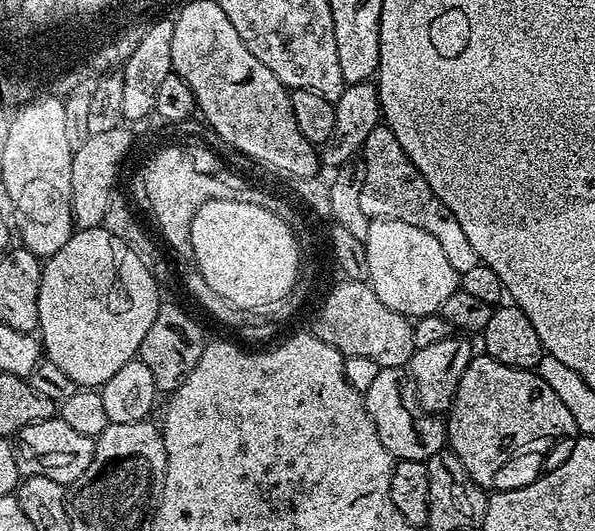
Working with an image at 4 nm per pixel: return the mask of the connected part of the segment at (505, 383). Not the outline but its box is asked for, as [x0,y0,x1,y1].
[444,355,578,487]

